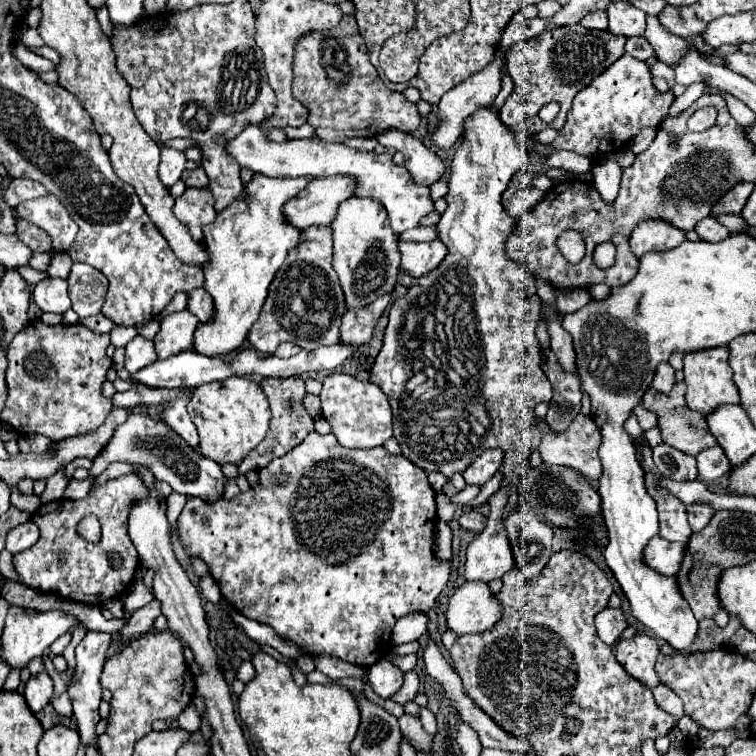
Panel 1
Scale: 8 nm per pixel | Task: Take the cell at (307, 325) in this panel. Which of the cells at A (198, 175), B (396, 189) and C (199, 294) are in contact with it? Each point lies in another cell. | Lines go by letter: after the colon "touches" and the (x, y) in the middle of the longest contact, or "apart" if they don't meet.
A: apart
B: apart
C: apart

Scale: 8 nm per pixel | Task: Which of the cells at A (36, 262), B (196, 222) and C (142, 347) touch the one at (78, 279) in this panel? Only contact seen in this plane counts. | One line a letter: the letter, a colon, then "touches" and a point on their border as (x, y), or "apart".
A: apart
B: apart
C: apart

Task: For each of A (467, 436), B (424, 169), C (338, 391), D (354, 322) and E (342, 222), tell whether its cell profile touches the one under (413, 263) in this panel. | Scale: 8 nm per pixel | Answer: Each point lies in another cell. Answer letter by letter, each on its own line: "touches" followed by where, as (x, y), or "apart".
A: touches (440, 262)
B: apart
C: apart
D: apart
E: touches (398, 254)

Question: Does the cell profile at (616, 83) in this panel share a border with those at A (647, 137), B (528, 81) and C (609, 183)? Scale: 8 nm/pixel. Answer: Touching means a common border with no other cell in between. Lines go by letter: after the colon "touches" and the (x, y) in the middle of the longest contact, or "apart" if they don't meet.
A: touches (639, 131)
B: touches (585, 86)
C: touches (603, 155)

